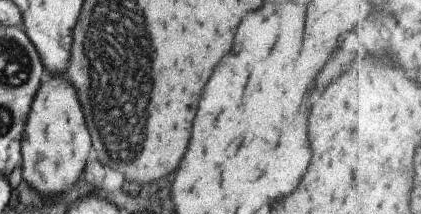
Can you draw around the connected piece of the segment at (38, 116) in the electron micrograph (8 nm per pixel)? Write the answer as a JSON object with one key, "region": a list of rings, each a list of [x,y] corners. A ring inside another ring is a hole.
{"region":[[[44,73],[41,82],[34,92],[30,102],[29,112],[23,127],[20,140],[21,153],[21,179],[32,189],[39,193],[57,197],[58,193],[67,191],[77,182],[80,171],[83,171],[84,164],[90,159],[90,137],[84,125],[84,117],[78,105],[76,91],[70,83],[64,81],[66,75]]]}

